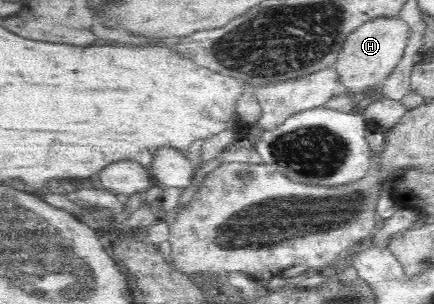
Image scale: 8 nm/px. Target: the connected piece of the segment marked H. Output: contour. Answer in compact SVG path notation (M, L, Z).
M378 16L359 25L355 32L346 38L337 57L335 70L339 74L341 90L357 100L363 100L365 92L378 88L393 70L400 64L401 57L407 46L409 25L399 17Z

